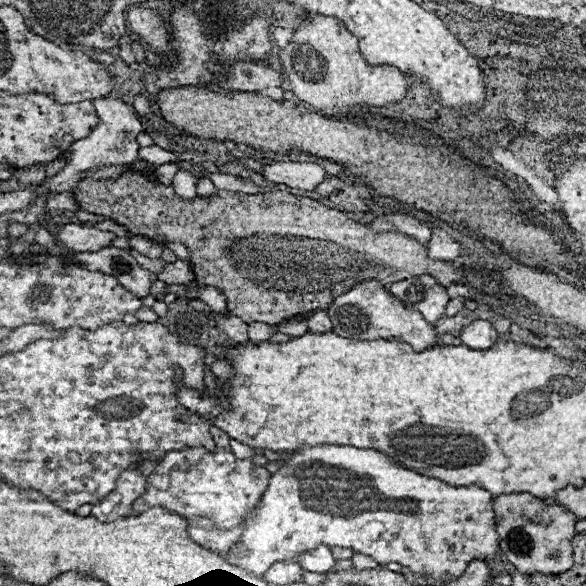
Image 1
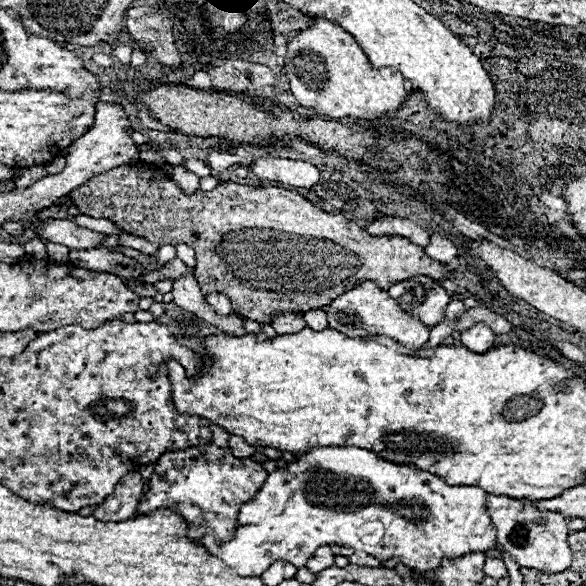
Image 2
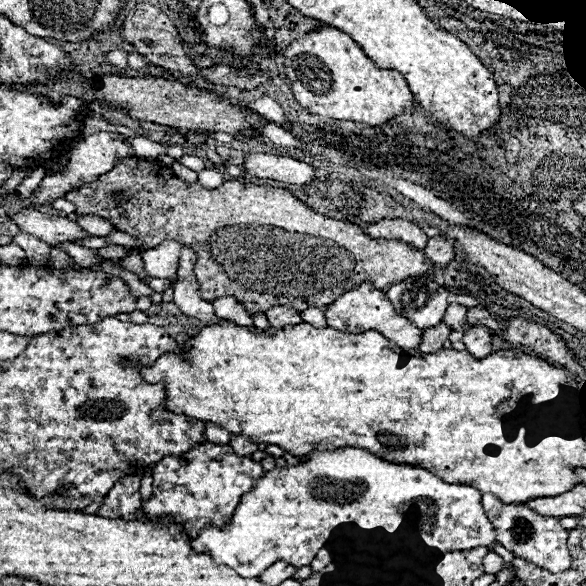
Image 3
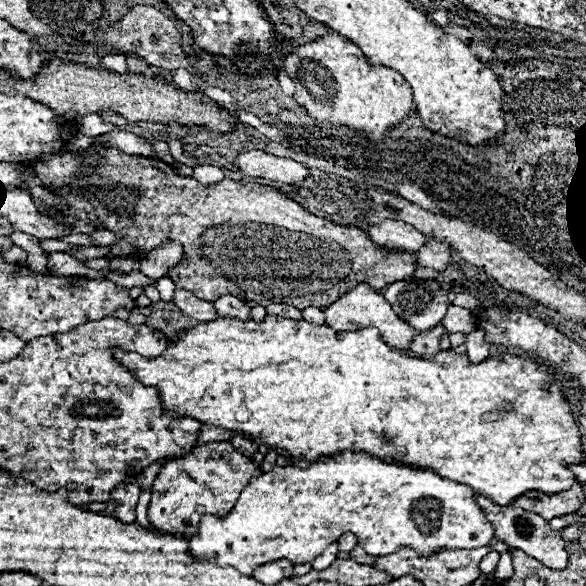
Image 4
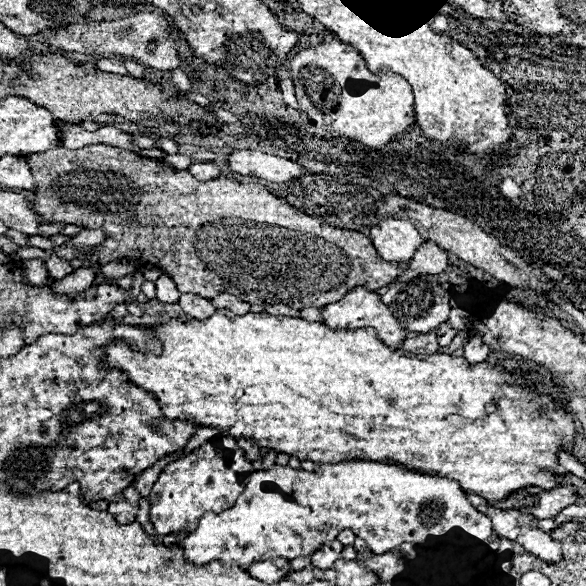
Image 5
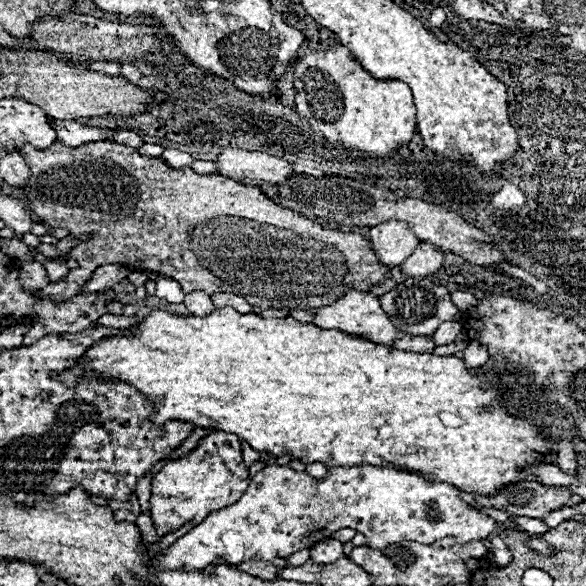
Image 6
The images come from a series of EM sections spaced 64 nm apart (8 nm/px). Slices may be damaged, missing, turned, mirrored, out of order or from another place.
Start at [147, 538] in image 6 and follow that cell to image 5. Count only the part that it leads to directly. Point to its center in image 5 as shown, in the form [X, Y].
[143, 518]

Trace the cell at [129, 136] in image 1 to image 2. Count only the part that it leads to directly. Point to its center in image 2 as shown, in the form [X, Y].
[106, 145]

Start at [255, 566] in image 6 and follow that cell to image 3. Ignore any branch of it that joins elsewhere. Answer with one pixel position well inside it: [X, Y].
[279, 571]

